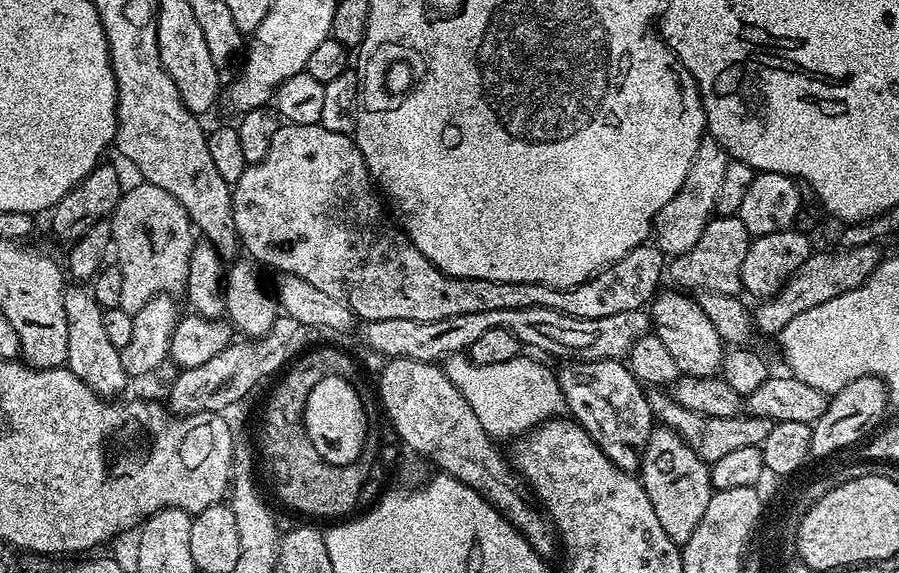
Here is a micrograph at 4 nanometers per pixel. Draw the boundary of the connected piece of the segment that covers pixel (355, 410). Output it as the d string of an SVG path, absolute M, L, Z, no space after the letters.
M327 376L314 385L314 390L306 398L304 425L314 450L331 464L353 464L364 453L364 443L368 440L370 427L369 413L364 411L364 401L357 385L346 378Z

